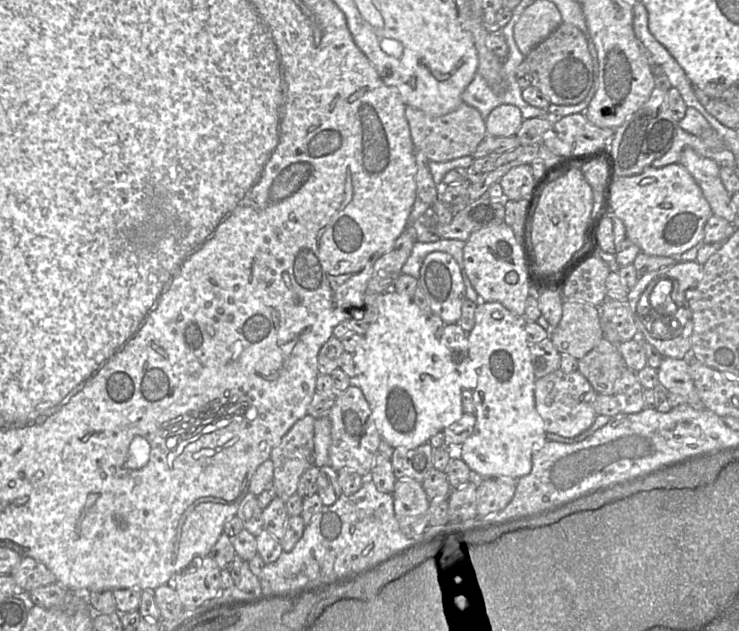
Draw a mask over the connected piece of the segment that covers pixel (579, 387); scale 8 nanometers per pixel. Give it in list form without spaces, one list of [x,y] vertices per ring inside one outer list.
[[[558,369],[535,381],[535,406],[547,433],[574,438],[587,430],[597,416],[594,402],[597,392],[579,372],[564,373]]]

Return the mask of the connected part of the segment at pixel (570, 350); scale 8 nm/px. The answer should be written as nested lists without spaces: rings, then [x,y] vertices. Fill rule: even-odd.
[[[563,302],[562,318],[550,334],[559,353],[582,359],[603,337],[599,308],[586,302]]]

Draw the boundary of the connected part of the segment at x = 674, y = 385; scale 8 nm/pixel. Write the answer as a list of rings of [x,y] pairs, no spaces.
[[[664,357],[657,368],[657,374],[659,386],[666,392],[673,391],[683,395],[694,409],[706,409],[689,374],[688,357],[682,359]]]

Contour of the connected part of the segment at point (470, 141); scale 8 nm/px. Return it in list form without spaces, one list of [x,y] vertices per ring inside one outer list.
[[[462,102],[455,110],[437,117],[406,105],[405,116],[416,151],[421,151],[429,161],[447,162],[467,155],[472,156],[487,134],[485,120],[480,112],[465,102]]]

